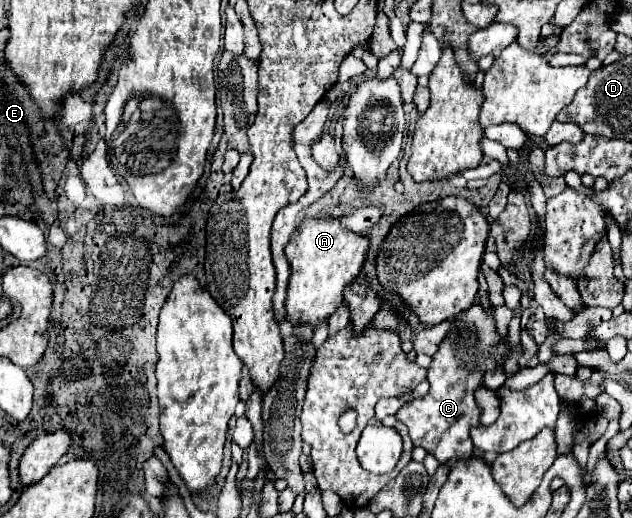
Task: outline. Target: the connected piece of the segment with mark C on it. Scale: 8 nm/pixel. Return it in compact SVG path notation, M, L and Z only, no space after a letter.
M475 304L455 318L455 326L431 360L427 374L427 380L431 384L429 394L405 404L395 414L395 418L409 428L409 436L415 446L423 446L441 464L471 458L473 442L469 438L469 430L473 426L479 426L481 416L473 394L481 386L481 376L487 370L499 366L497 360L503 352L505 344L501 344L501 338L495 332L493 308L483 310L479 304Z

